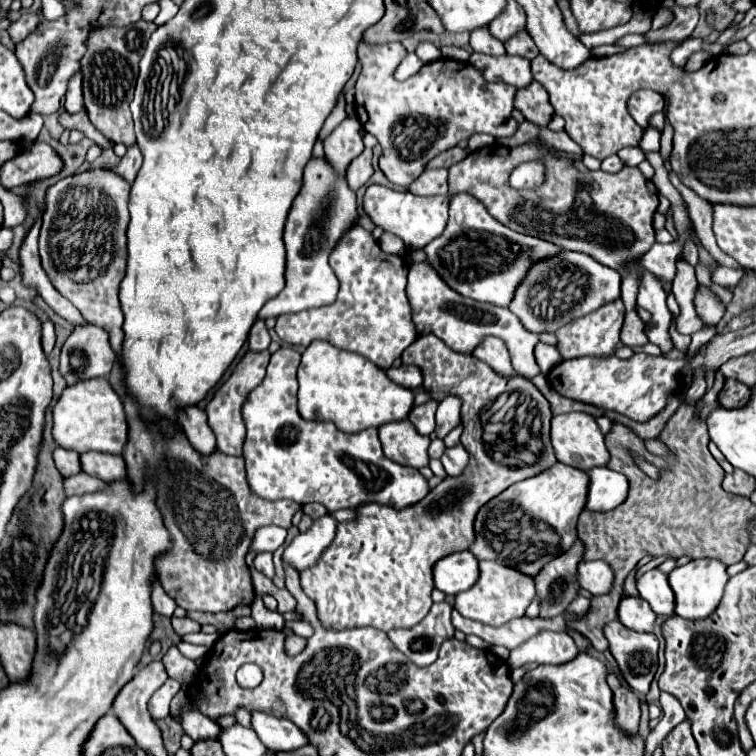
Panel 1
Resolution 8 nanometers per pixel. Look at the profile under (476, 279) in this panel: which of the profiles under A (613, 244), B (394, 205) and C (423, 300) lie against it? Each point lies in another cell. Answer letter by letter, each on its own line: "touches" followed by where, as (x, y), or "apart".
A: touches (506, 225)
B: touches (444, 228)
C: touches (460, 293)

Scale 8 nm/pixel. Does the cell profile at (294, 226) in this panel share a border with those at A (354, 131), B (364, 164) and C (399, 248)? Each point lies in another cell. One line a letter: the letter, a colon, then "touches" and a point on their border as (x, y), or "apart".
A: touches (332, 168)
B: touches (348, 185)
C: apart

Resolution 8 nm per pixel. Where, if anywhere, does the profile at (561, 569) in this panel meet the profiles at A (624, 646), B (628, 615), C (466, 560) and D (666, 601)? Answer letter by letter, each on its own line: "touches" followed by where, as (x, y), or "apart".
A: apart
B: apart
C: apart
D: apart

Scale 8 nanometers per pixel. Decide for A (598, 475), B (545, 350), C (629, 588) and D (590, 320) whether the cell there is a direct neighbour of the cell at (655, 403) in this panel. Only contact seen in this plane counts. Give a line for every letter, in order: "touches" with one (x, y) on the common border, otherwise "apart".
A: apart
B: touches (554, 366)
C: apart
D: touches (587, 355)

